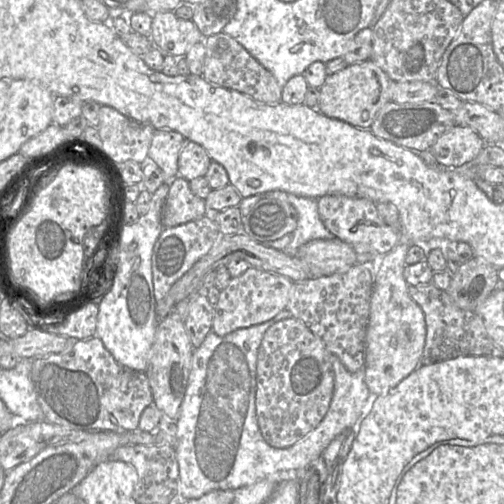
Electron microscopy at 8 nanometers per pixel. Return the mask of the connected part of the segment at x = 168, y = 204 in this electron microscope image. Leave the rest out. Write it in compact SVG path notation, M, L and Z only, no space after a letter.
M180 176L171 180L168 195L162 210L164 228L178 226L197 220L210 213L205 199L192 193L189 181Z

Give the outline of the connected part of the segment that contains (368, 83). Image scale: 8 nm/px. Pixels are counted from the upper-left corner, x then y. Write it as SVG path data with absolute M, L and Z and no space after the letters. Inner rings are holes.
M372 59L347 65L328 75L319 88L317 109L324 115L349 123L358 128L370 128L378 111L391 101L391 85L394 82Z

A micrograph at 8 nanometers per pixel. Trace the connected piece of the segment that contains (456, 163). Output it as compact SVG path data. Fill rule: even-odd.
M453 126L436 140L429 151L438 167L459 169L471 163L485 146L485 141L472 128Z

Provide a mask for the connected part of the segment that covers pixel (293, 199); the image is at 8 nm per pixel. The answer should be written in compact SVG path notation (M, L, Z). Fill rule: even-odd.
M289 194L289 202L296 209L298 222L292 240L284 252L296 255L298 249L315 239L333 239L335 236L325 227L319 212L317 199Z

